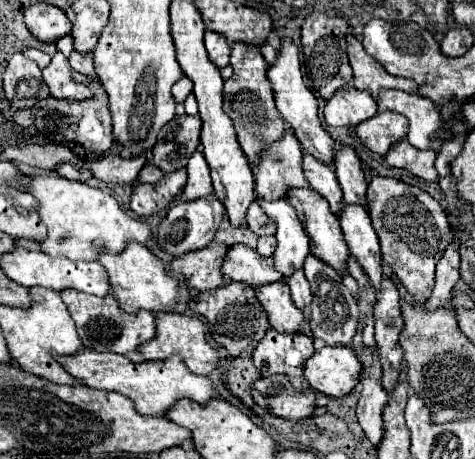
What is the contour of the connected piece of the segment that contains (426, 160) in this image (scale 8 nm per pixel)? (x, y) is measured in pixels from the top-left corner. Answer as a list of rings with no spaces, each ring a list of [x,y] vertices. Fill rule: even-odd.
[[[398,140],[386,154],[386,162],[396,168],[406,168],[414,176],[424,178],[426,182],[438,180],[438,172],[434,168],[436,154],[432,150],[418,150],[408,144],[408,140]]]

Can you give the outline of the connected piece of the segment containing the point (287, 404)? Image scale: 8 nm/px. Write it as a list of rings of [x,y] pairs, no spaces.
[[[270,376],[258,378],[252,386],[254,402],[274,416],[288,420],[302,420],[314,414],[316,410],[316,392],[314,390],[298,390],[286,376]]]

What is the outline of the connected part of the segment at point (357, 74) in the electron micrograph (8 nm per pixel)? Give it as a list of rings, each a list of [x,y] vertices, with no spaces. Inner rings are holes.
[[[348,34],[348,58],[354,70],[354,86],[358,90],[370,92],[374,100],[378,100],[378,94],[384,88],[398,88],[410,94],[418,94],[414,80],[406,80],[384,72],[384,68],[380,68],[380,64],[376,64],[376,60],[372,60],[372,56],[366,54],[362,42],[352,34]]]

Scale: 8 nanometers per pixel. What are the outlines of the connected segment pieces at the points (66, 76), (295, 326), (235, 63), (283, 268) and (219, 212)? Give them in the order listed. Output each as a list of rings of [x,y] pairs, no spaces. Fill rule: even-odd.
[[[60,50],[52,56],[52,62],[42,70],[42,78],[44,78],[44,82],[48,82],[50,94],[56,98],[74,102],[74,100],[84,100],[84,98],[92,96],[92,92],[86,86],[76,84],[70,78],[68,58]]]
[[[286,282],[260,286],[256,290],[256,294],[258,294],[258,302],[264,306],[264,310],[268,314],[268,322],[274,330],[278,330],[282,334],[300,332],[306,318],[304,318],[304,312],[300,308],[296,308],[296,304],[292,304],[290,288]]]
[[[232,44],[230,54],[230,66],[234,68],[232,78],[224,84],[224,112],[232,118],[238,142],[242,146],[242,152],[248,156],[250,164],[256,164],[260,158],[260,152],[270,142],[278,140],[284,134],[284,118],[280,112],[276,112],[274,104],[274,92],[270,86],[270,80],[266,76],[266,60],[260,54],[260,48],[254,44]]]
[[[256,194],[256,202],[264,208],[268,218],[276,224],[278,246],[274,250],[274,268],[290,276],[296,268],[302,268],[306,254],[310,252],[310,238],[302,228],[302,222],[296,216],[296,210],[288,204],[286,198],[266,200]]]
[[[216,194],[204,196],[200,200],[188,200],[188,202],[176,204],[174,208],[168,210],[168,216],[162,220],[162,224],[156,232],[156,240],[166,252],[170,252],[174,256],[180,256],[180,254],[190,252],[190,250],[204,248],[212,242],[220,222],[224,220],[224,214],[226,214],[224,204],[218,200]]]

